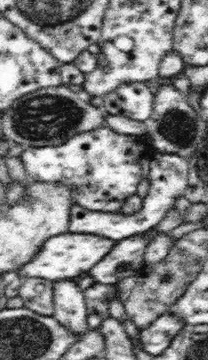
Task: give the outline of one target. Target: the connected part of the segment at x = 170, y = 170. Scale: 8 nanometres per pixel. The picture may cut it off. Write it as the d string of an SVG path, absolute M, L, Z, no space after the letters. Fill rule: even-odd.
M153 150L150 160L150 171L147 176L149 190L143 198L143 207L135 214L123 214L113 212L95 212L87 210L79 204L73 204L70 210L70 223L68 231L81 235L99 235L105 238L119 241L135 234L143 234L147 230L152 230L165 218L169 210L175 208L175 200L185 196L188 190L188 159L175 154L161 154Z

